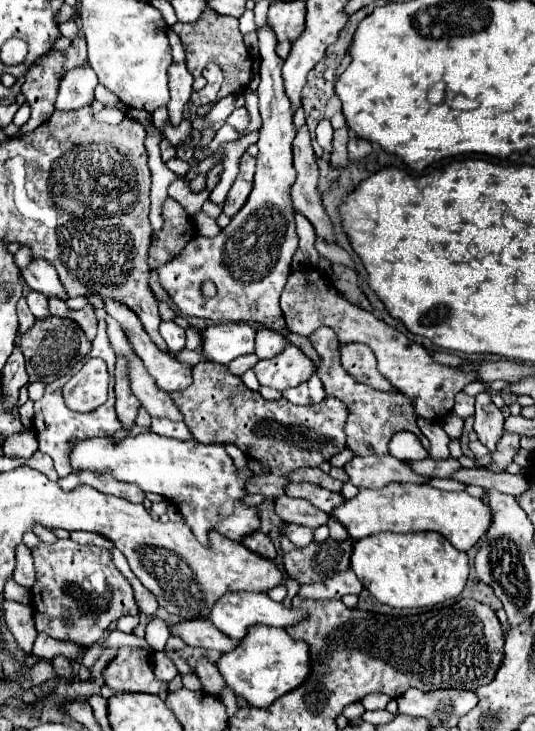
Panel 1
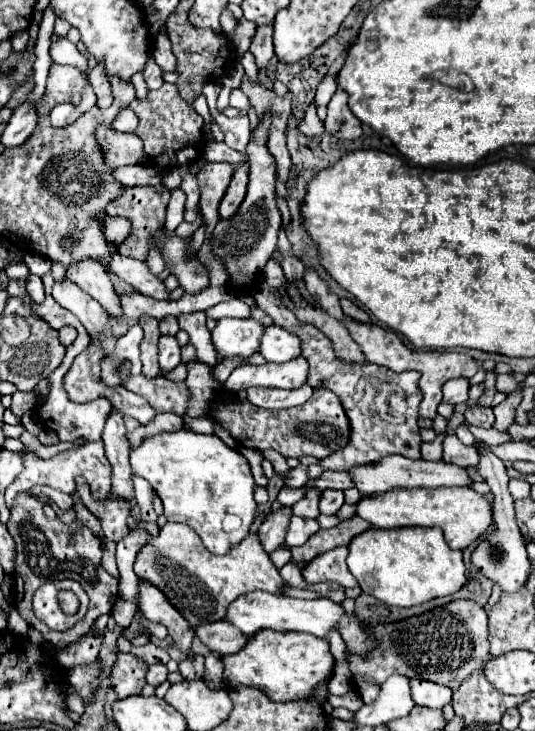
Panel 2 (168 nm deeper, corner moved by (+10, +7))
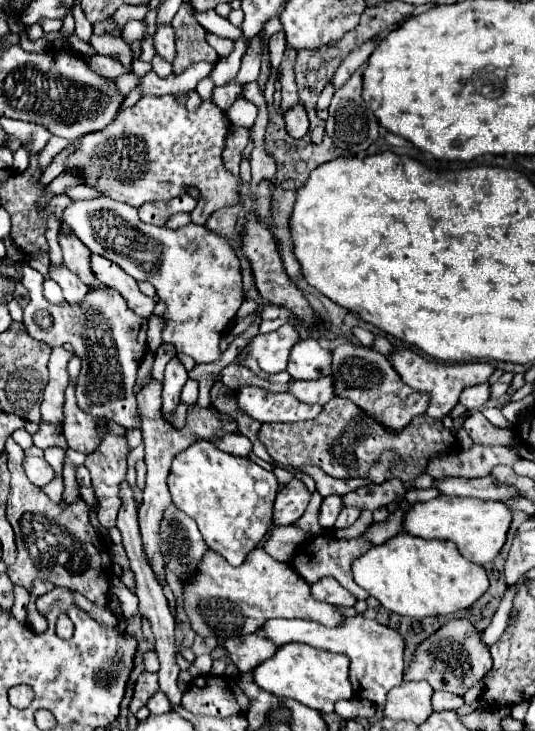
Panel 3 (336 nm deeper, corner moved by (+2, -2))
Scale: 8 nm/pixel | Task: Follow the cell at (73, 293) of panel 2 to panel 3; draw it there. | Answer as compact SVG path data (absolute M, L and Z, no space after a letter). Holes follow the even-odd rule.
M50 265L50 279L54 279L54 281L62 287L64 299L66 299L68 303L72 303L72 305L82 303L84 297L88 295L88 291L90 291L90 289L78 279L78 275L74 275L66 265L62 265L62 267L52 267L52 265Z

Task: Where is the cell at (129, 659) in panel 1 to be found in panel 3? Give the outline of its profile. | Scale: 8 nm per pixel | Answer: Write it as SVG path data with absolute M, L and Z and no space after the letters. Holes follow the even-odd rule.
M142 671L140 677L136 679L136 685L134 685L130 713L136 713L140 707L144 707L148 703L148 699L156 693L156 689L158 689L158 675L150 673L150 671Z

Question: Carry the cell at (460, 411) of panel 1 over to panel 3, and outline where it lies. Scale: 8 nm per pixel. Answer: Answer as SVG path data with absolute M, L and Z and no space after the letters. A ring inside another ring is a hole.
M484 383L484 385L474 385L474 387L466 387L462 393L460 393L460 403L468 409L468 411L474 411L474 409L482 409L486 403L488 403L488 395L490 395L490 385Z

